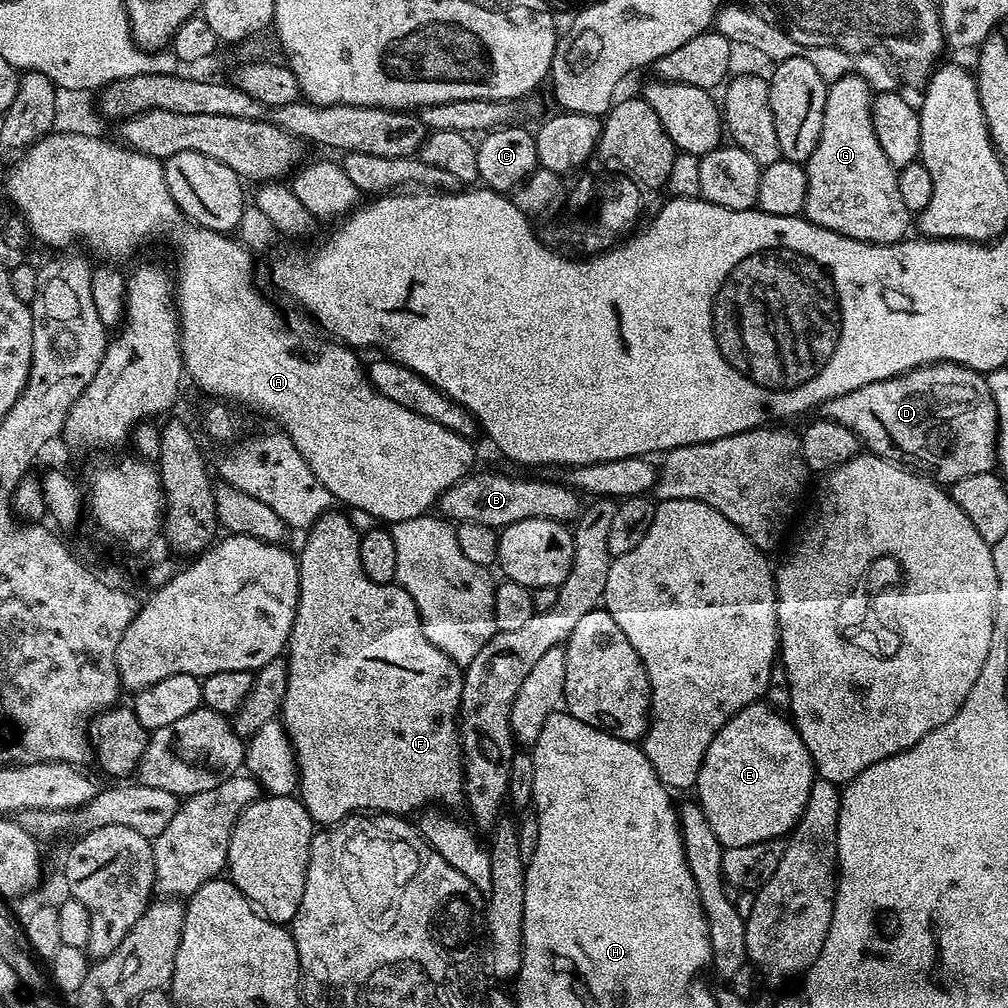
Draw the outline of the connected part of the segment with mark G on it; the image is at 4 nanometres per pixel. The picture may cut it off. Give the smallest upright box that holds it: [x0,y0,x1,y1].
[803,76,913,244]

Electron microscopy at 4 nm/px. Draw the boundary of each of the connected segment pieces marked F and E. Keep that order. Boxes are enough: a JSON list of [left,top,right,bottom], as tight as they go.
[[282,510,464,826],[694,702,817,847]]

